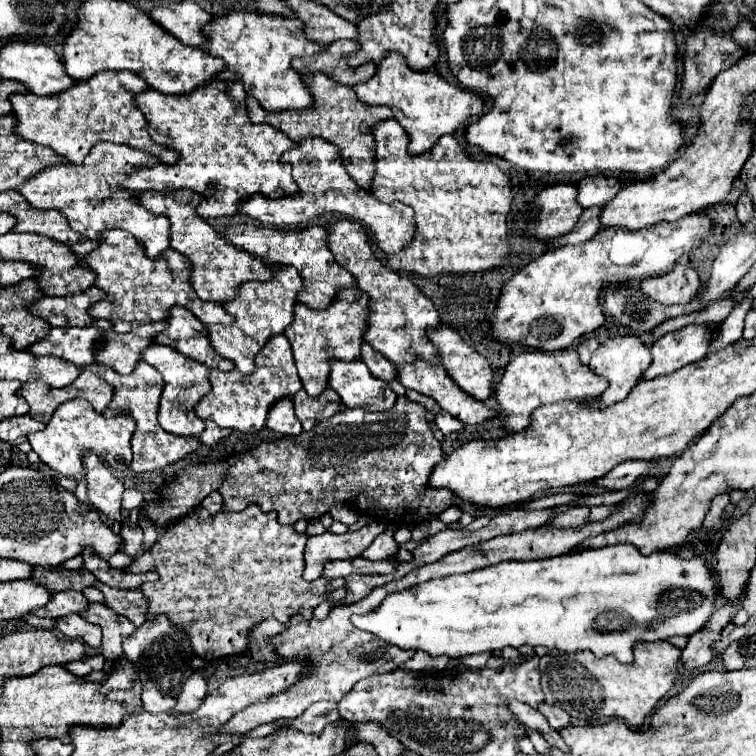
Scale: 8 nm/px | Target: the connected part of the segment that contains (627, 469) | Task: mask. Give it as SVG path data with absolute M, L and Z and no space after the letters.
M628 460L610 470L608 474L604 474L604 478L598 478L596 484L608 490L624 490L634 486L646 474L650 474L646 460Z

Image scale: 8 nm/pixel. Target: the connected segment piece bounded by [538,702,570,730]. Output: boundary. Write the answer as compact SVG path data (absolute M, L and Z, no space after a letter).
M540 702L538 704L538 712L542 712L546 716L548 724L552 728L556 728L556 730L560 730L560 728L564 728L564 726L570 724L570 714L564 712L564 708L558 708L558 706L550 706L546 702Z

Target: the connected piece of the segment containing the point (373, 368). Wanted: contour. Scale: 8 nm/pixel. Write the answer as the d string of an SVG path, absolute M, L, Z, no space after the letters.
M366 342L362 344L362 354L360 360L370 368L370 372L380 378L380 380L394 380L396 378L396 366L392 362L388 362L378 350L372 350L372 346L368 346Z

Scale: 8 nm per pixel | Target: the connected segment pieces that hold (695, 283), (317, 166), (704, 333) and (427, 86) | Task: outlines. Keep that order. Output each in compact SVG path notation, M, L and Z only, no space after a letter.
M678 264L668 274L642 280L640 290L666 306L688 304L700 290L700 278L692 266Z
M304 138L294 148L286 150L282 154L282 162L292 164L292 178L298 184L298 196L300 200L284 200L284 198L268 198L264 194L252 194L250 198L244 198L240 202L240 214L252 216L260 220L264 226L276 226L276 228L300 228L310 226L316 218L324 214L340 214L344 218L352 218L360 222L368 232L374 244L384 252L396 252L408 238L412 236L414 228L414 214L412 208L404 206L402 202L380 202L372 198L364 188L360 188L352 178L348 178L344 164L340 162L340 152L336 146L326 142L324 138Z
M684 326L676 332L670 332L654 342L652 346L652 362L642 374L642 378L656 378L660 374L668 374L678 370L680 366L698 362L704 358L708 346L712 342L710 326Z
M388 52L380 60L376 74L368 82L358 82L352 88L362 102L384 104L392 110L394 118L410 136L410 142L408 142L410 154L424 154L424 150L428 150L432 142L436 142L436 138L440 138L442 134L454 134L458 126L478 116L484 104L478 94L474 94L472 90L448 84L434 70L420 72L420 70L408 68L408 64L404 62L404 56L398 52Z

